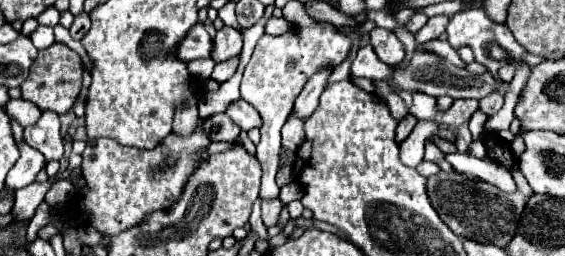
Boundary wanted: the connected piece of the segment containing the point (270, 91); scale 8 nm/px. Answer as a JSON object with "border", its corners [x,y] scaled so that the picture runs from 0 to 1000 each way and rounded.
{"border":[[[566,86],[556,109],[531,109],[520,102],[513,109],[513,125],[499,133],[499,141],[464,141],[450,188],[450,211],[432,273],[428,297],[428,336],[425,336],[425,367],[435,398],[442,398],[464,453],[464,547],[453,570],[453,609],[457,625],[464,625],[460,641],[467,648],[467,680],[464,680],[464,727],[460,727],[460,781],[478,781],[478,773],[492,773],[496,734],[485,711],[485,688],[496,656],[496,508],[513,445],[513,430],[520,422],[520,391],[524,375],[535,359],[538,328],[545,320],[545,305],[588,250],[598,258],[619,203],[619,148],[612,148],[609,133],[595,125],[595,109],[588,94]]]}

